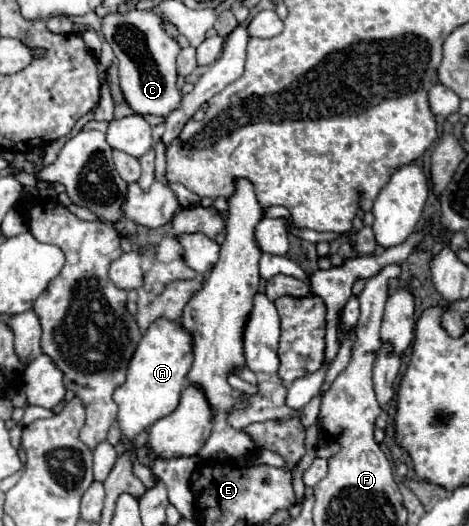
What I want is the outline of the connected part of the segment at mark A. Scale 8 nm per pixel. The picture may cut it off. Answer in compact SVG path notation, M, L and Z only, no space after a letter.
M165 318L155 320L143 334L127 368L127 380L113 394L119 406L117 424L127 438L137 436L159 418L171 414L187 384L187 374L193 362L193 334L181 324Z

